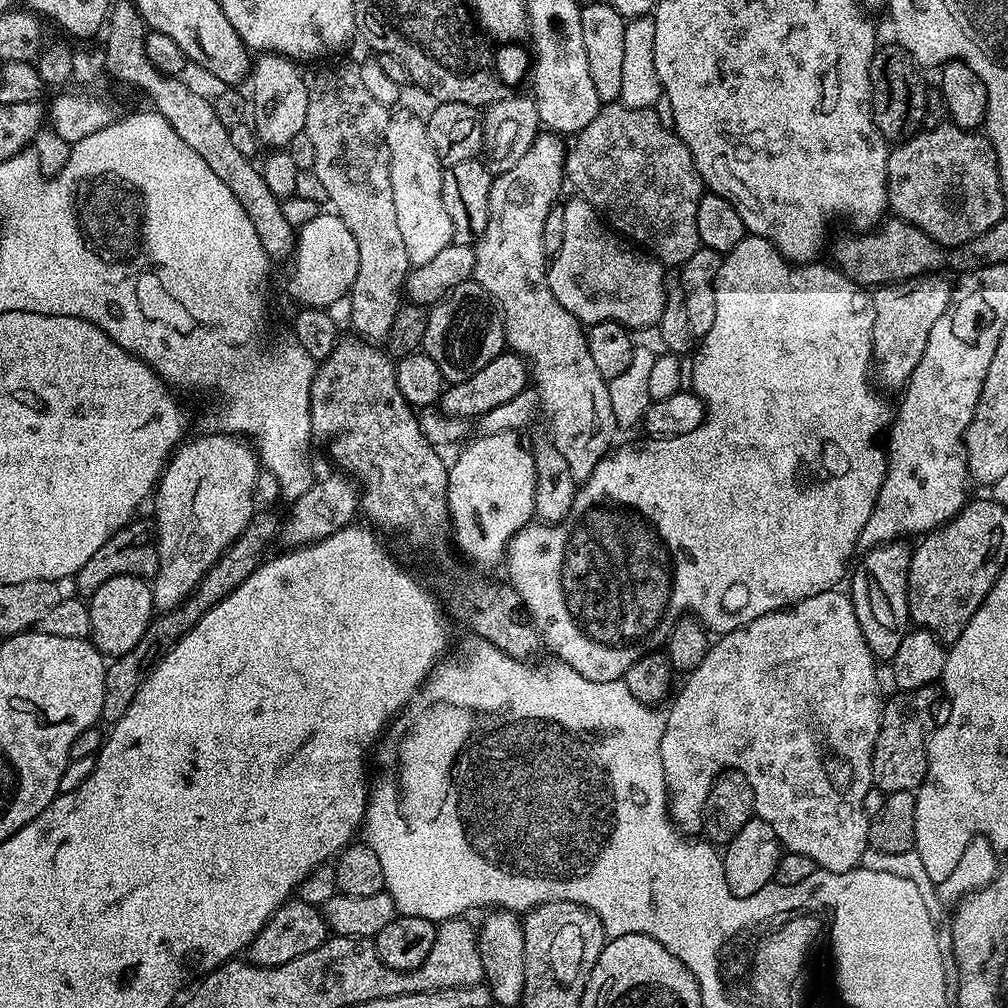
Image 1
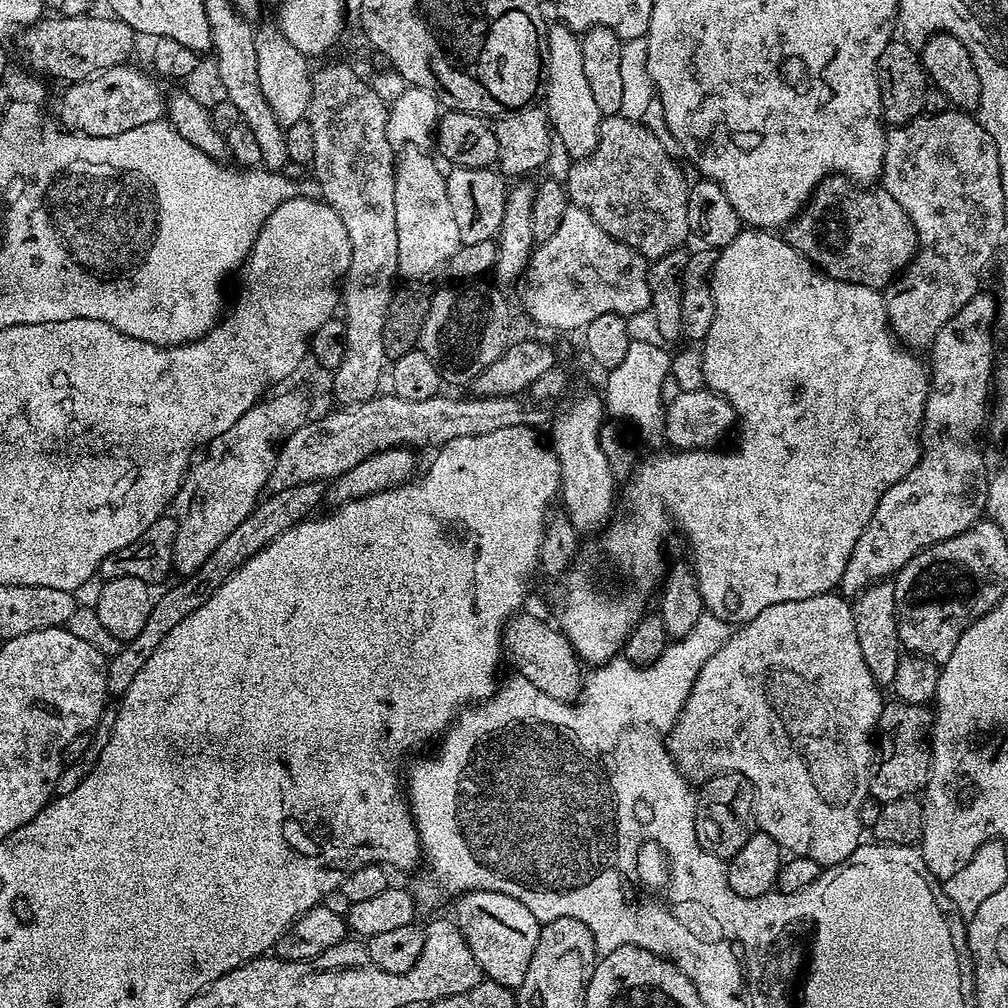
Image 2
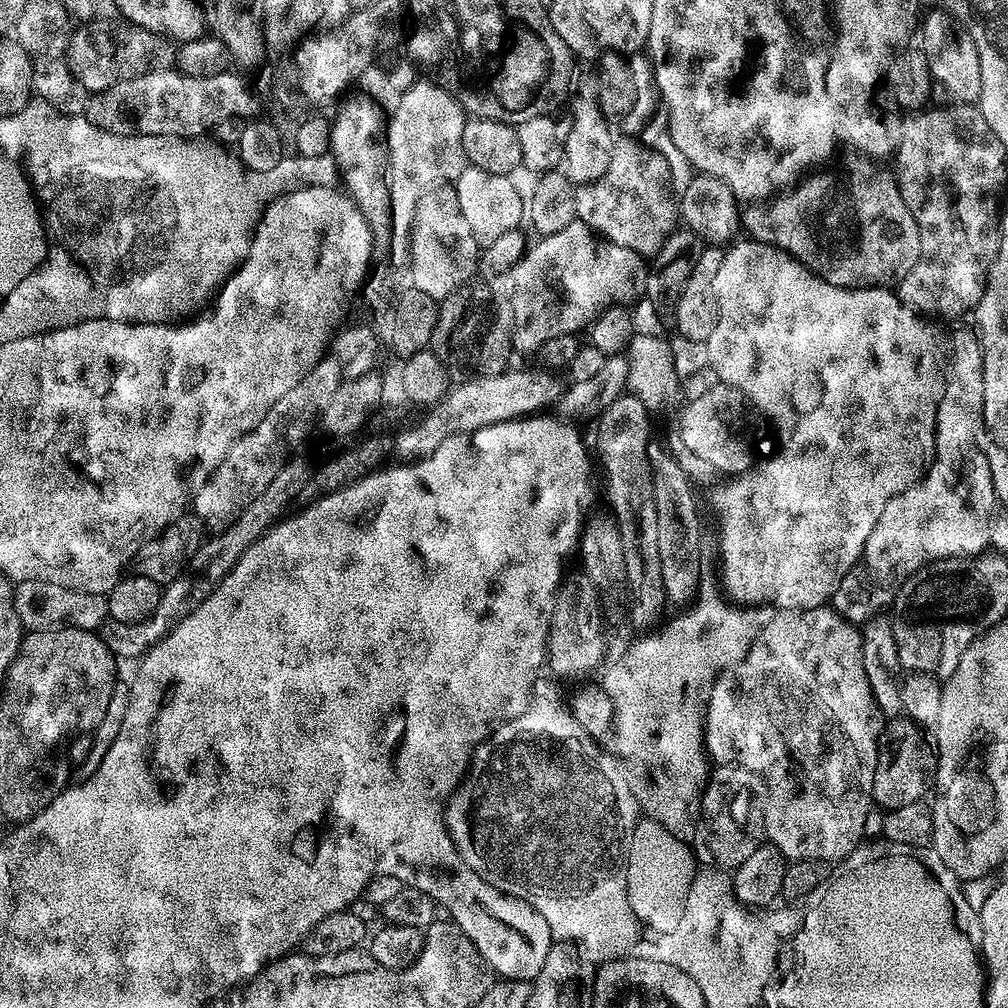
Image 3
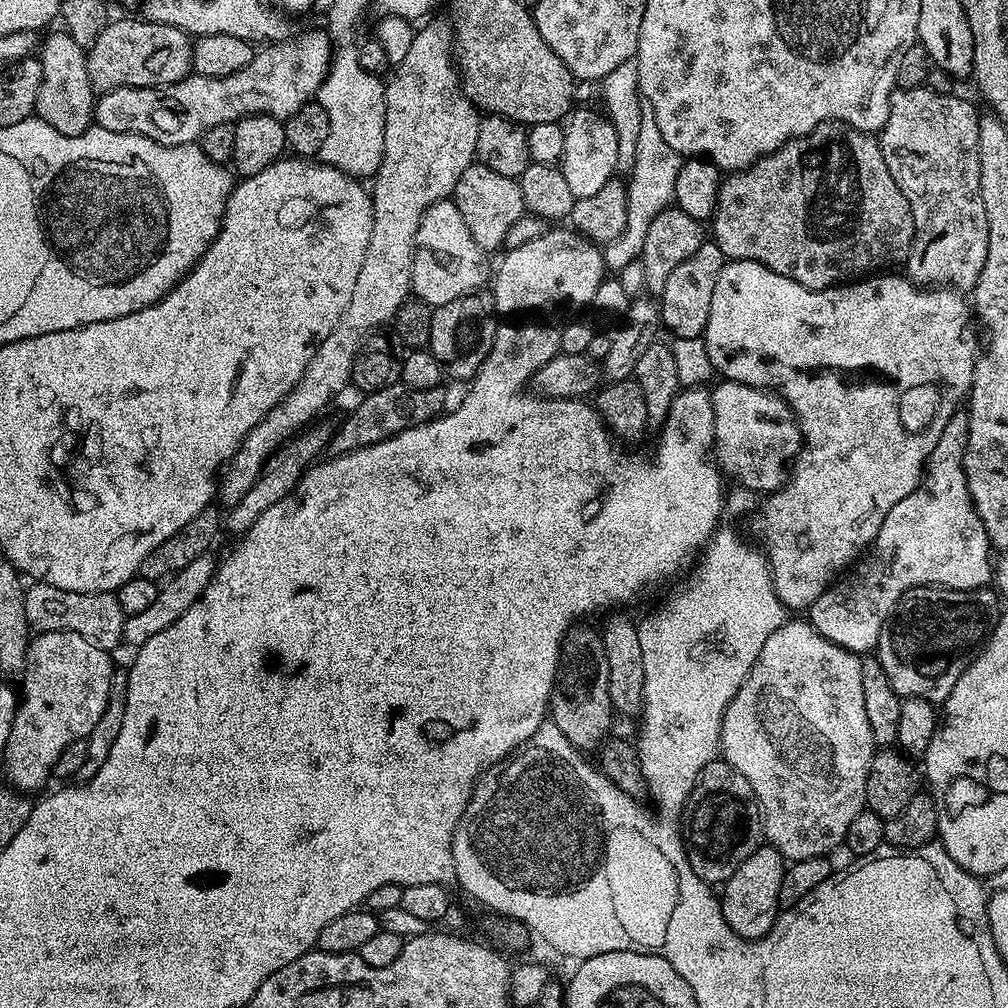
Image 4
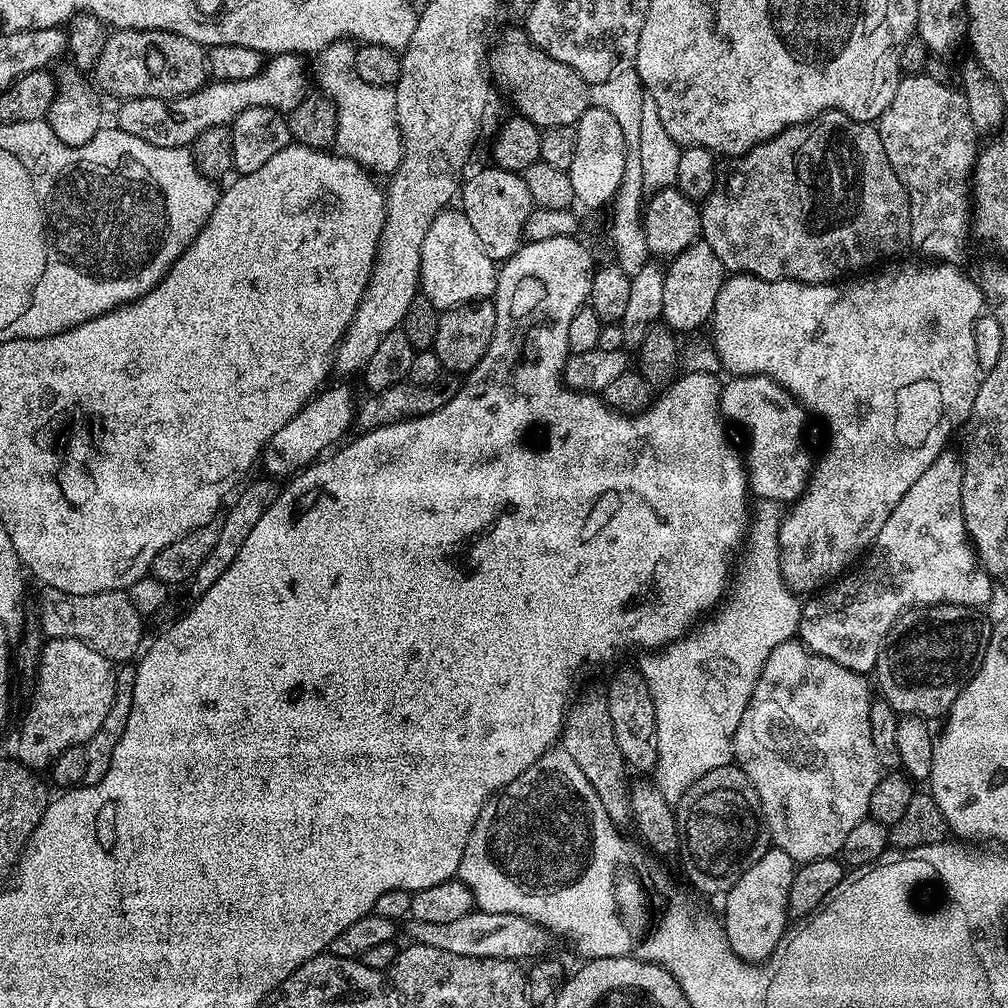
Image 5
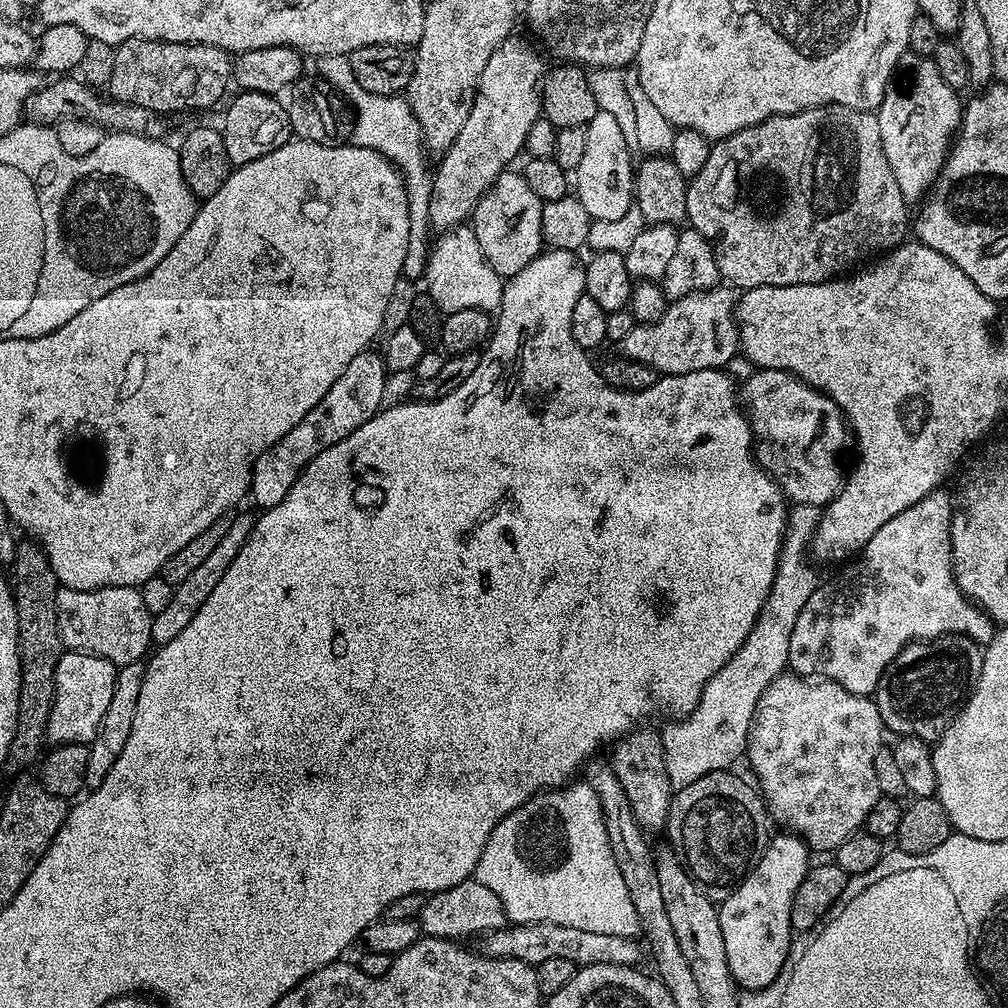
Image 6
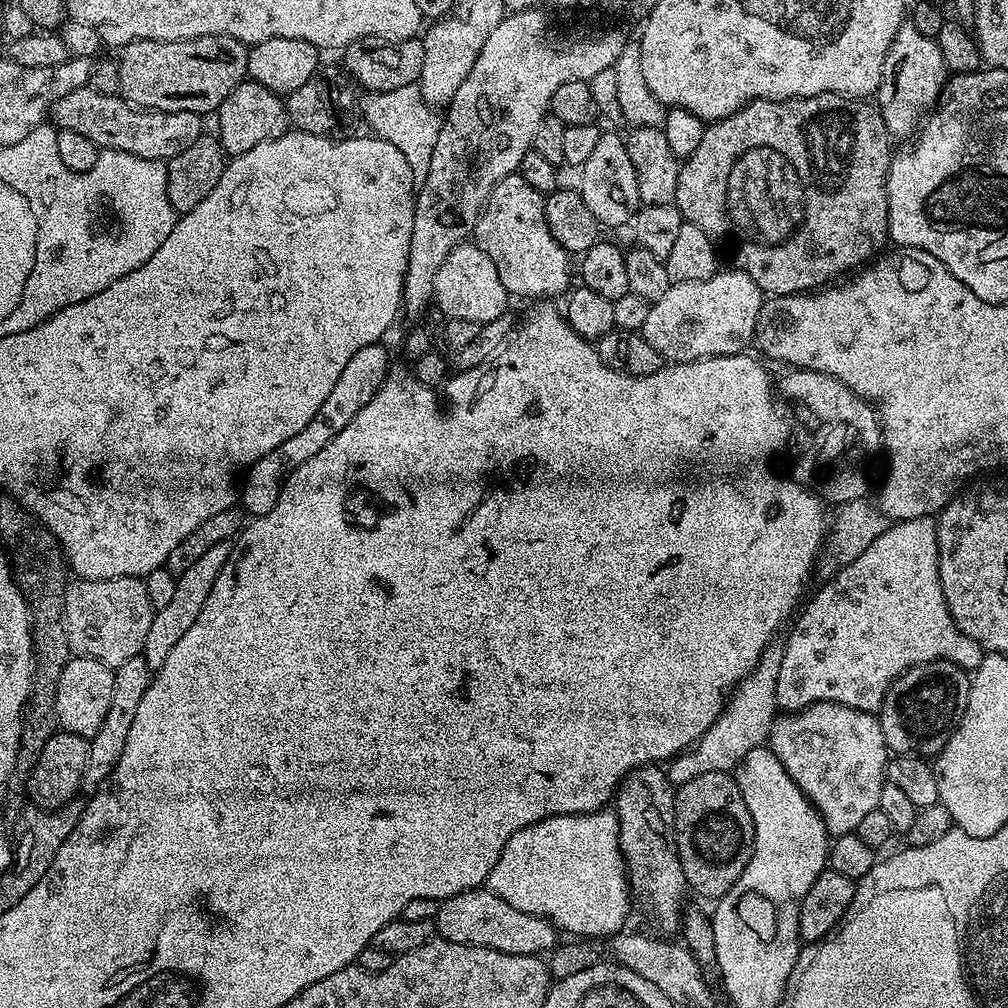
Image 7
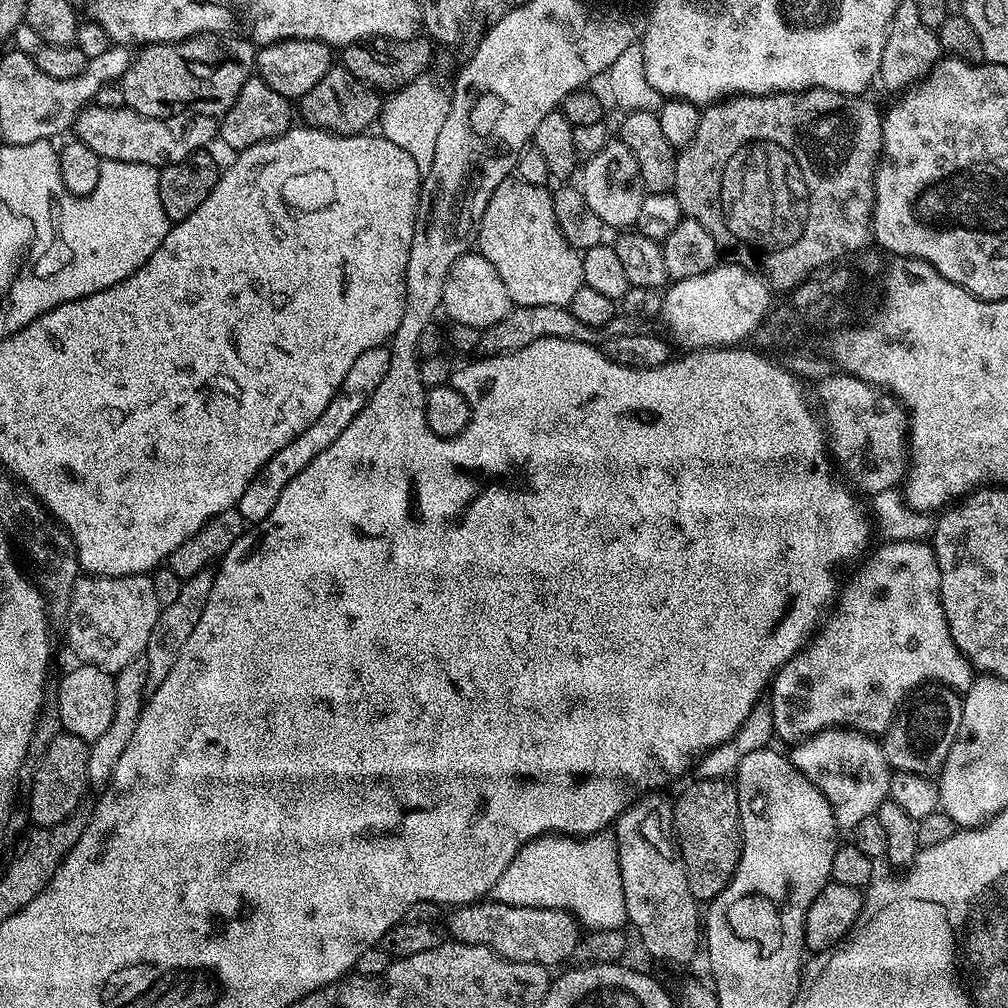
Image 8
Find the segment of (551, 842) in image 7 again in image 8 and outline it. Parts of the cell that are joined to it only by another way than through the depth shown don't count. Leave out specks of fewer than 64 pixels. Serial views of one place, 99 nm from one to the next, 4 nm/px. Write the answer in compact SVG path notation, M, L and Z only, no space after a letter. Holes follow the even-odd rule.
M608 830L583 838L549 834L523 844L514 862L498 878L490 896L497 904L565 908L588 930L624 928L628 918L616 837Z

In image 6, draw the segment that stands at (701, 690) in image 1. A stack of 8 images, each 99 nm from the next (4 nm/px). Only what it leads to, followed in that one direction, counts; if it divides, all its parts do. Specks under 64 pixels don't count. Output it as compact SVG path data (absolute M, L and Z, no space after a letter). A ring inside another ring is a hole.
M782 674L770 682L752 715L746 761L756 775L755 783L771 819L799 836L813 853L835 853L846 838L863 829L864 819L882 798L878 778L874 778L874 754L882 747L883 736L886 729L875 699L850 694L850 690L823 678Z

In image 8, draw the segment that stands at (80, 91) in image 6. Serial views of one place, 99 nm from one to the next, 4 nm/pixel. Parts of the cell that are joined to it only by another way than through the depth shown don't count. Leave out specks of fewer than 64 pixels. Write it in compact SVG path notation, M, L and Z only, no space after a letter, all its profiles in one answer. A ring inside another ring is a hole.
M89 106L76 117L75 139L90 146L101 160L114 162L134 162L149 164L152 168L162 169L168 164L182 162L190 154L209 147L208 143L218 136L218 124L213 117L185 114L171 116L165 120L138 114L127 106L122 108L102 108Z

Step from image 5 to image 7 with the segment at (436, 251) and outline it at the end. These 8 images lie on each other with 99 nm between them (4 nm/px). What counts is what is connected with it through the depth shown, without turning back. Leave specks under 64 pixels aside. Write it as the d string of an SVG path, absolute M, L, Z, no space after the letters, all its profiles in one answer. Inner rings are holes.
M465 242L446 255L446 260L439 267L434 278L434 304L448 320L461 320L484 325L494 322L494 318L505 315L509 310L510 297L506 286L502 286L502 278L498 278L498 270L494 270L494 262L482 254L475 242Z

